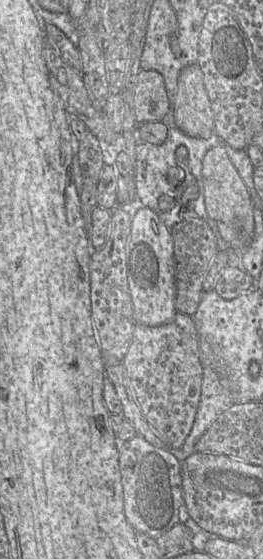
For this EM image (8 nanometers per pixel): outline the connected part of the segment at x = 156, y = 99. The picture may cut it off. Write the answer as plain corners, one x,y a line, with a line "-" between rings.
142,70
134,91
135,118
138,124
161,122
170,109
163,76
155,70

